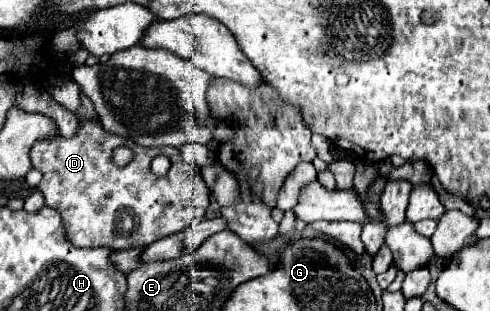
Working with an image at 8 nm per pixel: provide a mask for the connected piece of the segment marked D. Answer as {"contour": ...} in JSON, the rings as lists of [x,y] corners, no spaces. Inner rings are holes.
{"contour":[[[81,121],[73,137],[63,137],[57,133],[57,137],[37,141],[31,147],[29,157],[31,157],[33,169],[43,173],[43,179],[39,181],[37,189],[43,193],[45,205],[55,209],[61,215],[65,233],[75,247],[109,247],[111,251],[147,247],[157,239],[163,239],[171,233],[179,233],[189,225],[199,223],[205,215],[205,209],[209,207],[209,189],[201,177],[199,167],[185,163],[181,159],[179,149],[141,147],[129,139],[123,139],[105,131],[99,121]],[[121,145],[133,151],[133,159],[125,167],[117,167],[113,163],[113,151]],[[159,153],[171,159],[171,169],[163,177],[157,177],[151,171],[151,159]]]}

